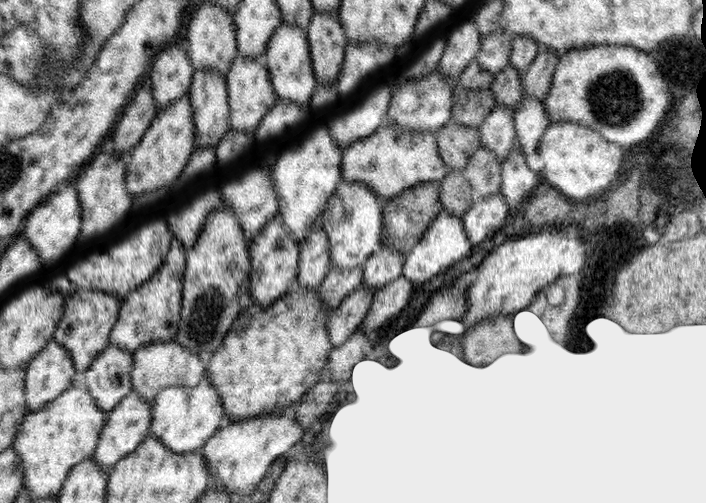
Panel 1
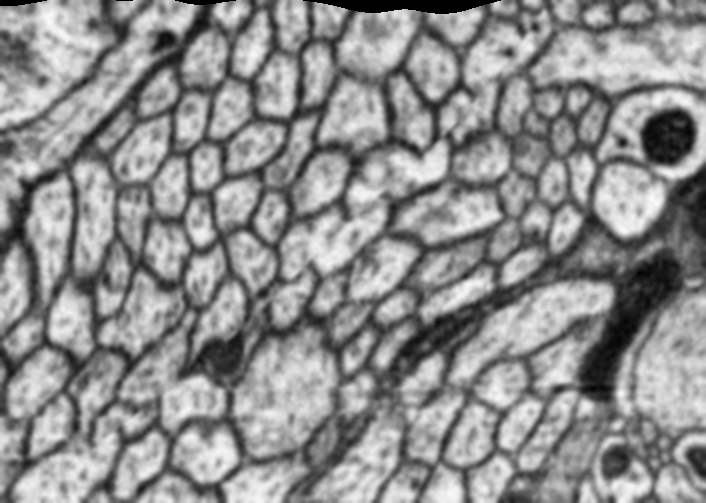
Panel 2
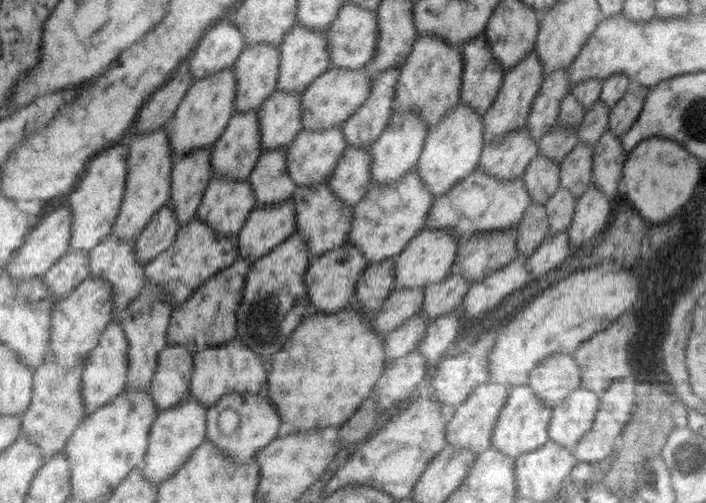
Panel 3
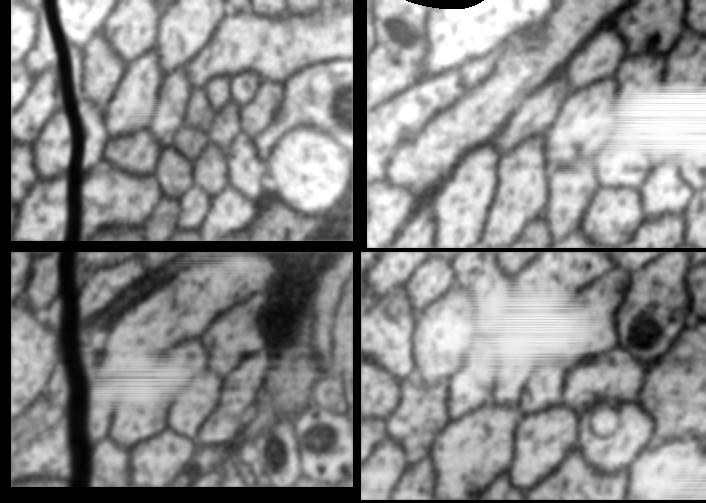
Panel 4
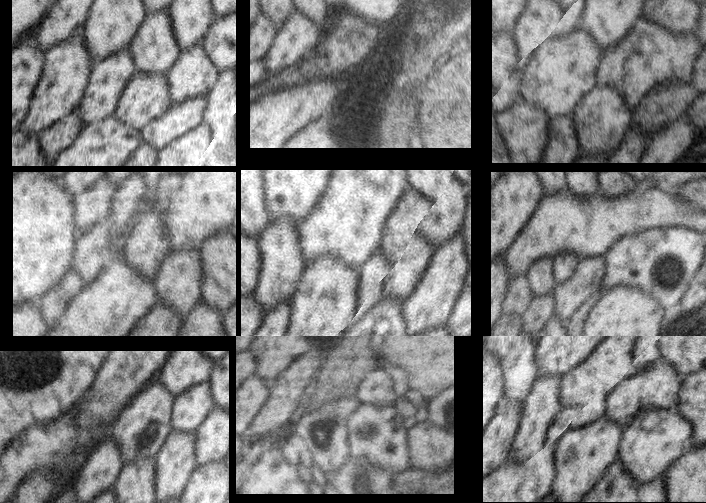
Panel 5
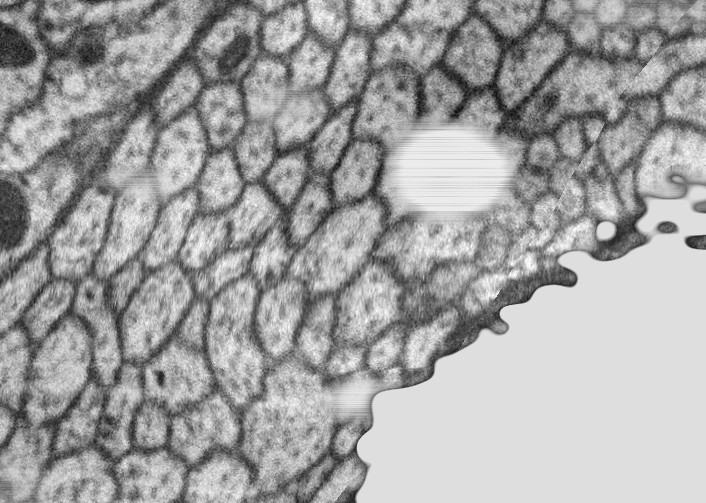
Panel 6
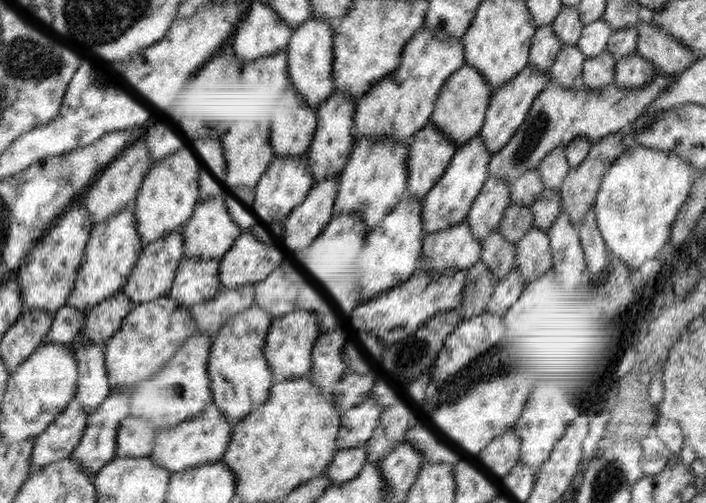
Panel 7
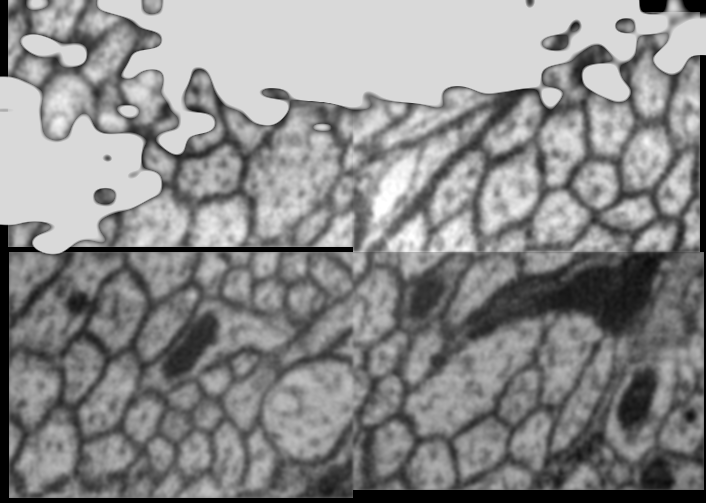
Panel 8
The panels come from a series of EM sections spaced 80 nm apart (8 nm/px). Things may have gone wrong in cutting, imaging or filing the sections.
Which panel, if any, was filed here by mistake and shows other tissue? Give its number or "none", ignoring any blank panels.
none

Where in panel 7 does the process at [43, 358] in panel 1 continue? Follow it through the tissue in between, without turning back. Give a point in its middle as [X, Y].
[57, 442]

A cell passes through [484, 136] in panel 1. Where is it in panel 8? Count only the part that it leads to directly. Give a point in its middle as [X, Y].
[195, 456]

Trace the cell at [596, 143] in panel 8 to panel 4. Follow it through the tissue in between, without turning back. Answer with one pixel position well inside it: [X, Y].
[690, 64]

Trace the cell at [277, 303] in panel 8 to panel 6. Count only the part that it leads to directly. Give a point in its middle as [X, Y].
[619, 42]

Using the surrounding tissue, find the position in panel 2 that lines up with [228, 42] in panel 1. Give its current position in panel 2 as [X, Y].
[230, 55]

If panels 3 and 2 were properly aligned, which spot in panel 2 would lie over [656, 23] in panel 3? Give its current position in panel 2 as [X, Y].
[610, 38]

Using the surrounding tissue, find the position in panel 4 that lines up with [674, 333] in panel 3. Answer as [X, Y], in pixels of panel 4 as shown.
[323, 303]

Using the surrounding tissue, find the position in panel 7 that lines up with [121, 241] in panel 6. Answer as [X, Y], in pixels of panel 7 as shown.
[108, 265]

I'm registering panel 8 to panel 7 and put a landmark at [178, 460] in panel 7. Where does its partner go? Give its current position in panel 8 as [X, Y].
[208, 182]

